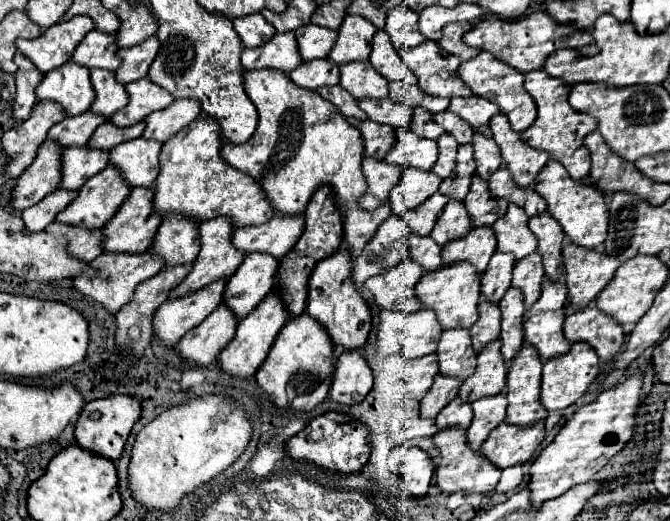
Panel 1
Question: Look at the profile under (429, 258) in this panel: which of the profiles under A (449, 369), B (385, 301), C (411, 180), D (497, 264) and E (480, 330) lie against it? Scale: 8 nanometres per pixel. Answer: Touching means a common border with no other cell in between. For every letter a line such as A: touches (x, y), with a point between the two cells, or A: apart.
A: apart
B: touches (418, 263)
C: apart
D: apart
E: apart

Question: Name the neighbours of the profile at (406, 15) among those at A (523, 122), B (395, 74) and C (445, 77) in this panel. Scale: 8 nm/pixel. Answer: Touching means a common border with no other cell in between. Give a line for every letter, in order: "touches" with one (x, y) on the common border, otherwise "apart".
A: apart
B: touches (391, 41)
C: touches (414, 45)

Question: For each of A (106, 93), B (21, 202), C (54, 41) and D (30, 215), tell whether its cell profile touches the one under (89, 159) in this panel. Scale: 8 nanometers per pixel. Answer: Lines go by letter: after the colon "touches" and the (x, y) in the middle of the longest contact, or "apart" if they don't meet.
A: apart
B: touches (61, 167)
C: apart
D: touches (67, 189)

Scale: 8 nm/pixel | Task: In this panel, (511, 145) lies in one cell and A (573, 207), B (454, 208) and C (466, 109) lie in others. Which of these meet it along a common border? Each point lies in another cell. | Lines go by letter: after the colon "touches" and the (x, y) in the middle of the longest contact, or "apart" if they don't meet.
A: touches (539, 171)
B: apart
C: touches (489, 122)

